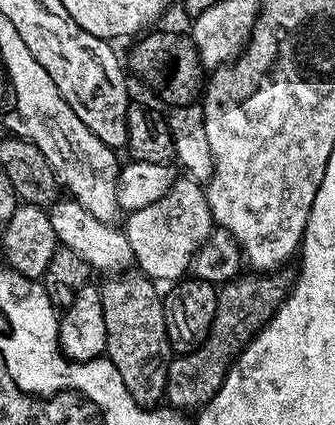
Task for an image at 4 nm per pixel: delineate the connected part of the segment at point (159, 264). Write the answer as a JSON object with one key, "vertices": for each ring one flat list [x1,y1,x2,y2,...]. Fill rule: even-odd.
{"vertices":[[189,177,177,178,164,197,131,212,127,218,124,230,132,245,135,264,143,274,158,283,181,280,193,264,195,252,211,242,210,230,216,227,205,190]]}

